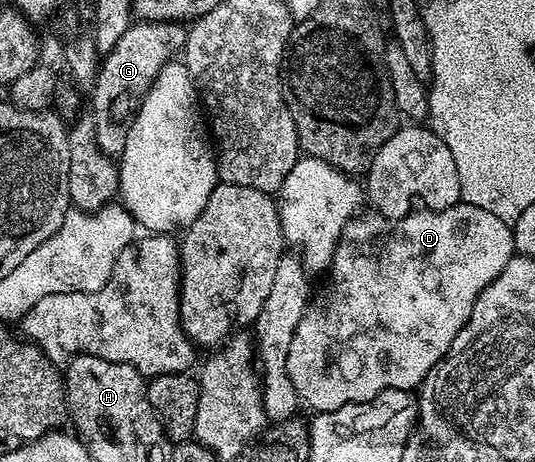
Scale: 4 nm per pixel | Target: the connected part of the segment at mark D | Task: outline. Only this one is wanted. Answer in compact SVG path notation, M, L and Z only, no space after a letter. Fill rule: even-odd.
M458 202L449 209L428 211L416 209L410 211L400 219L386 219L378 213L360 213L350 219L345 229L339 235L339 243L331 258L329 274L326 276L327 288L319 296L312 298L307 304L307 311L301 317L297 329L293 333L293 341L289 345L289 361L287 362L287 376L293 381L293 389L297 389L300 400L312 407L312 412L331 411L339 409L346 403L369 402L382 391L401 389L411 391L418 388L430 371L432 371L445 357L449 345L453 345L453 337L461 333L461 329L469 321L473 313L473 305L477 297L489 286L492 281L509 265L511 258L517 254L515 249L515 232L512 224L501 217L493 217L486 209L481 209L472 203Z

